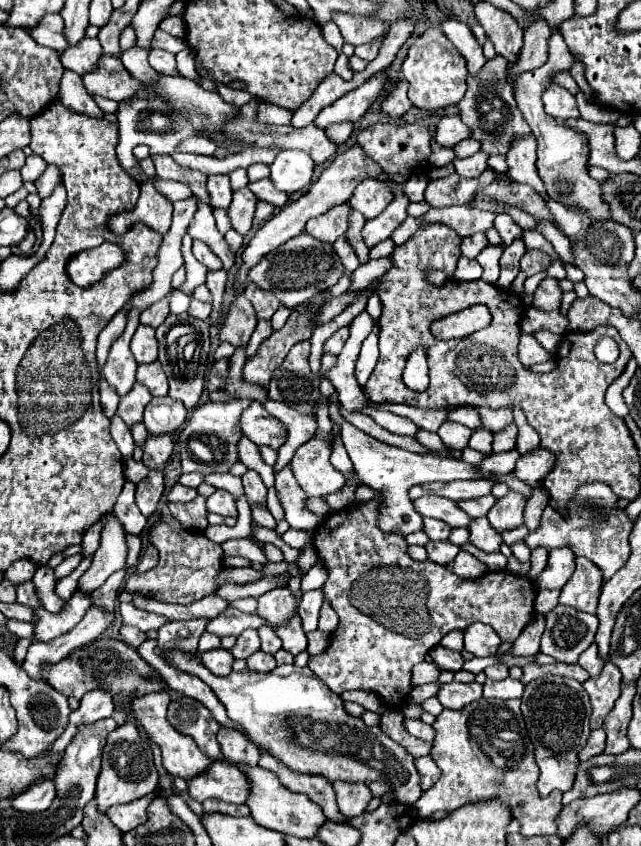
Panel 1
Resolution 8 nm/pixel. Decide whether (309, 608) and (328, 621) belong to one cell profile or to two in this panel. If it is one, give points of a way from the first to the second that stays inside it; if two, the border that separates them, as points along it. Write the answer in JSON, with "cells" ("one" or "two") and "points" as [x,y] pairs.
{"cells":"two","points":[[318,628],[320,610],[322,604],[324,603],[324,600]]}

